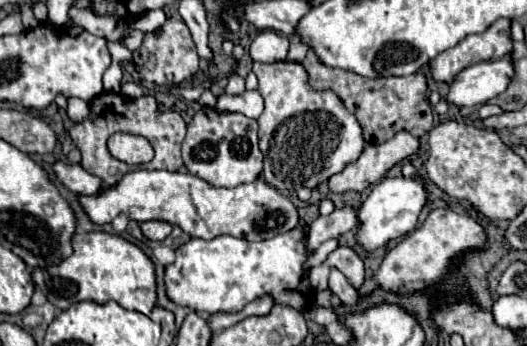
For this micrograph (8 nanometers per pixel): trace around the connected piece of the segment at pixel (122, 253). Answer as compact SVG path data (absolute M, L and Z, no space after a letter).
M107 232L75 234L73 246L75 254L71 258L65 258L59 266L33 270L35 284L45 292L51 304L65 310L71 304L83 300L93 300L99 304L115 300L127 310L151 316L151 310L157 306L155 264L139 246L127 242L117 234Z

